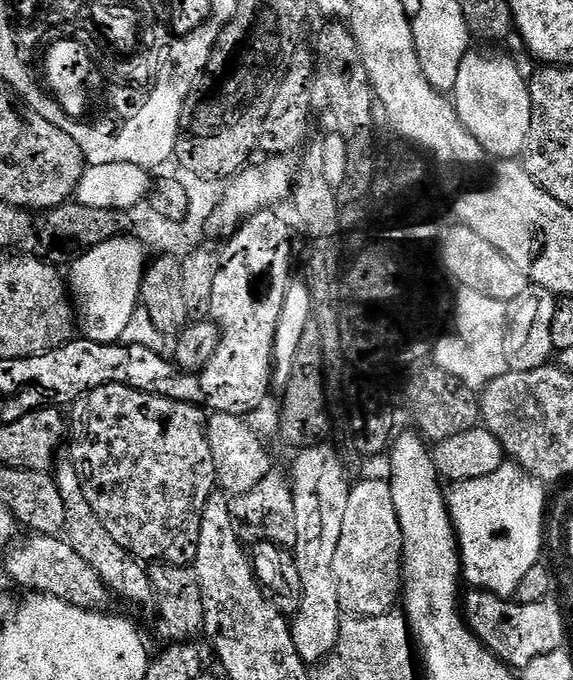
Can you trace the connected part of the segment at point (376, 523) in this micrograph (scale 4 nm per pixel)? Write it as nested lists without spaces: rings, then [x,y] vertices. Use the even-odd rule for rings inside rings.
[[[387,479],[384,480],[360,480],[351,485],[348,489],[348,501],[346,502],[346,519],[342,521],[342,538],[338,538],[338,551],[334,553],[334,574],[340,586],[340,602],[345,609],[360,608],[356,610],[370,610],[371,615],[383,616],[385,612],[393,607],[392,603],[397,603],[402,592],[402,561],[404,559],[404,535],[402,526],[398,522],[398,510],[394,508],[394,498],[392,497],[392,485]]]

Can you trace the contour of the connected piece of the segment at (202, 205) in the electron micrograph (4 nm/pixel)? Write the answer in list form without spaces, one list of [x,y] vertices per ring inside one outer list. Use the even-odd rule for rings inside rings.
[[[177,167],[175,171],[172,174],[172,178],[183,184],[186,188],[186,194],[189,195],[189,209],[182,223],[174,223],[172,220],[158,217],[152,208],[151,201],[148,200],[139,203],[138,206],[125,209],[123,213],[126,218],[127,235],[139,240],[147,249],[151,251],[154,249],[154,252],[159,255],[174,257],[182,262],[196,248],[203,245],[204,240],[202,240],[202,236],[206,234],[210,215],[221,204],[226,186],[223,181],[198,179],[192,175],[190,170],[185,168]]]

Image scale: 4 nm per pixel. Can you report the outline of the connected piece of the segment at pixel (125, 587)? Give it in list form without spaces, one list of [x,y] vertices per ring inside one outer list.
[[[57,459],[54,465],[54,475],[58,494],[62,494],[62,502],[66,506],[66,526],[64,532],[66,539],[84,561],[90,562],[94,570],[98,570],[98,578],[108,587],[113,597],[121,596],[128,604],[153,603],[152,583],[148,577],[149,569],[136,557],[131,556],[113,536],[106,531],[106,526],[98,519],[98,514],[90,506],[86,494],[82,494],[82,481],[78,479],[78,470],[73,466],[71,459]]]

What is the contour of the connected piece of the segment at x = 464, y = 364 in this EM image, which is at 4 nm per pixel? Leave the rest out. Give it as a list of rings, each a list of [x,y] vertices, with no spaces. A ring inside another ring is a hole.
[[[457,287],[456,313],[452,316],[452,330],[448,336],[435,341],[430,356],[435,367],[452,374],[466,386],[483,390],[502,374],[510,371],[506,362],[506,330],[508,329],[508,304],[498,298],[489,298],[479,290]]]

